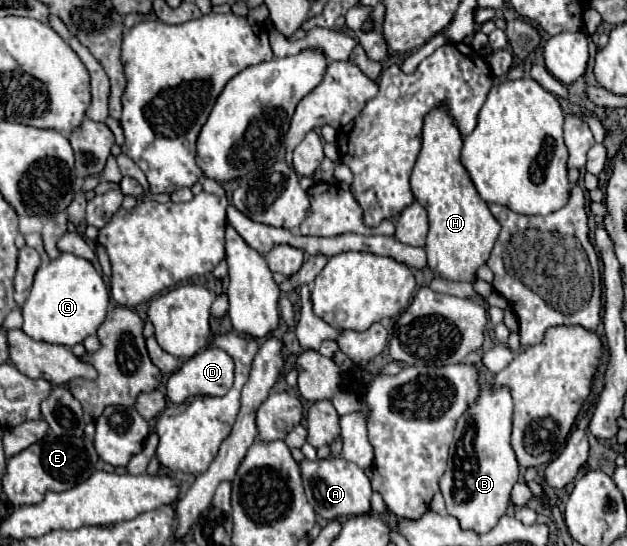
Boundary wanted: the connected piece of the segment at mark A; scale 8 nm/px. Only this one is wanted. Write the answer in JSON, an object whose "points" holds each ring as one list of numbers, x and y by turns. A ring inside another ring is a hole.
{"points":[[337,437,331,443,331,451,335,455,333,461,315,459,315,461,299,463,301,473,303,473,307,499,309,499,311,507,327,521,335,521,335,519,349,517,349,515,369,515,369,513,373,513,371,511,371,483,369,483,365,471,359,465,339,459,341,449,343,449,343,439]]}

